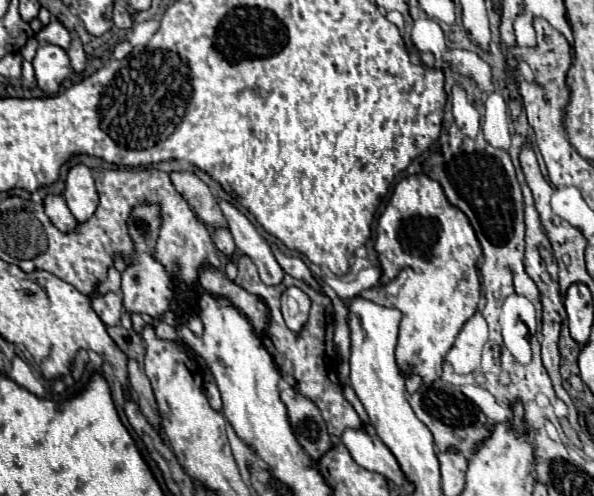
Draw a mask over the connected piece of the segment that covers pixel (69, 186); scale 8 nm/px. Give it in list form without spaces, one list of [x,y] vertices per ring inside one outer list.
[[[78,164],[68,172],[64,198],[70,212],[80,224],[84,224],[96,212],[98,192],[96,192],[90,168],[86,168],[84,164]]]

